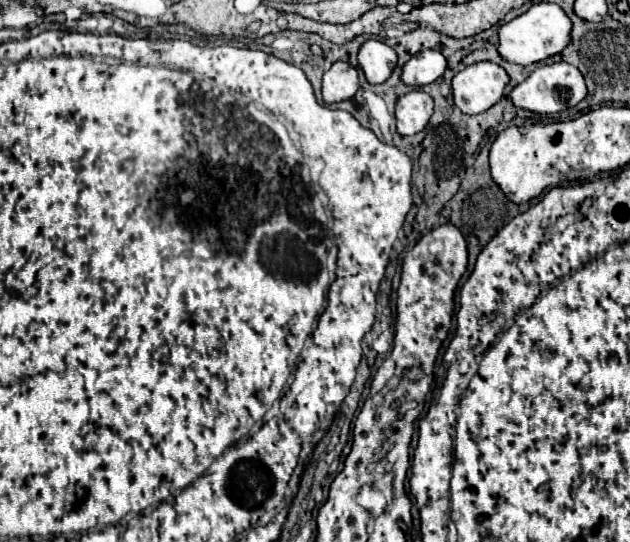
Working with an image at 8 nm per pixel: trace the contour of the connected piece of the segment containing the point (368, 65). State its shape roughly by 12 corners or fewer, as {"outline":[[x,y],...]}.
{"outline":[[366,40],[358,64],[370,84],[392,74],[396,52],[384,42]]}

